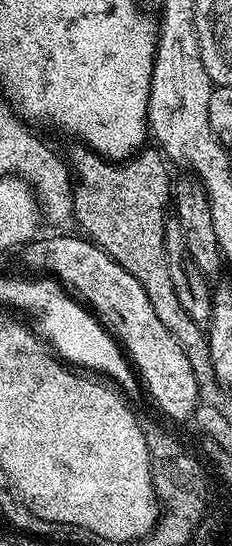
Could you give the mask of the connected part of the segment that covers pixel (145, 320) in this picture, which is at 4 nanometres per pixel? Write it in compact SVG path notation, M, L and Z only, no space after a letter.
M41 236L29 241L22 249L24 265L28 268L25 270L51 275L95 314L130 358L149 398L158 400L175 418L195 413L200 388L194 367L190 367L190 359L186 359L186 351L182 351L174 335L170 335L168 328L158 320L150 295L146 295L142 283L138 283L138 279L134 279L134 275L130 275L130 271L119 265L106 250L87 236L79 236Z

